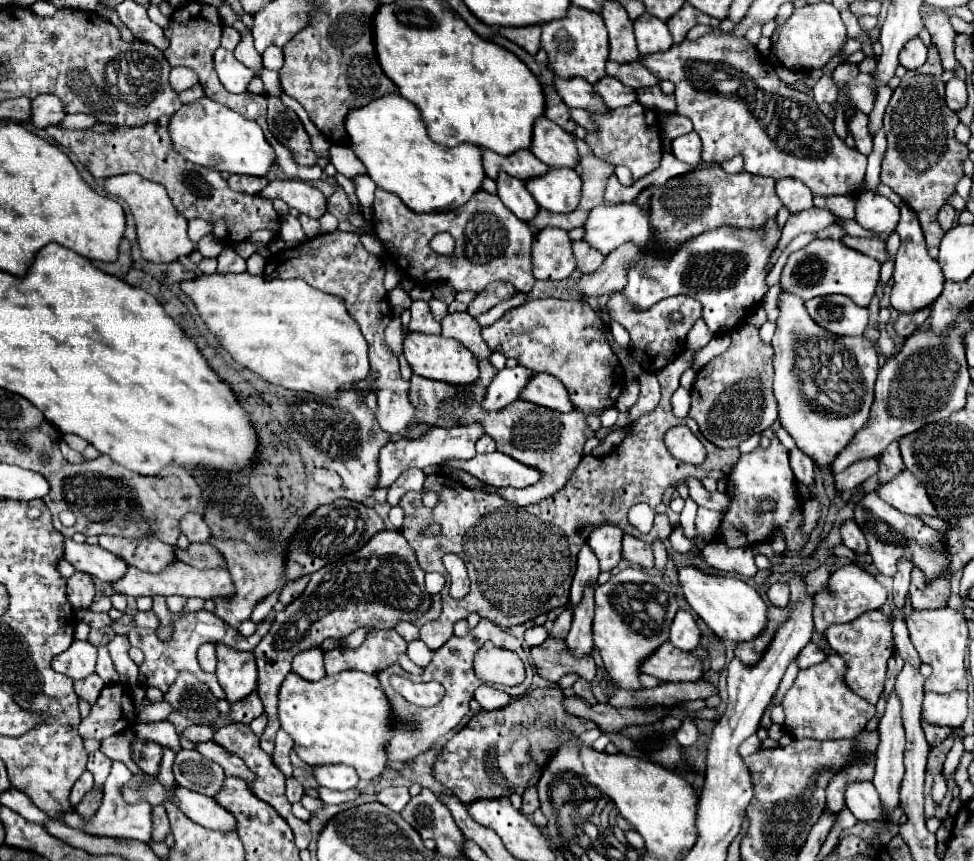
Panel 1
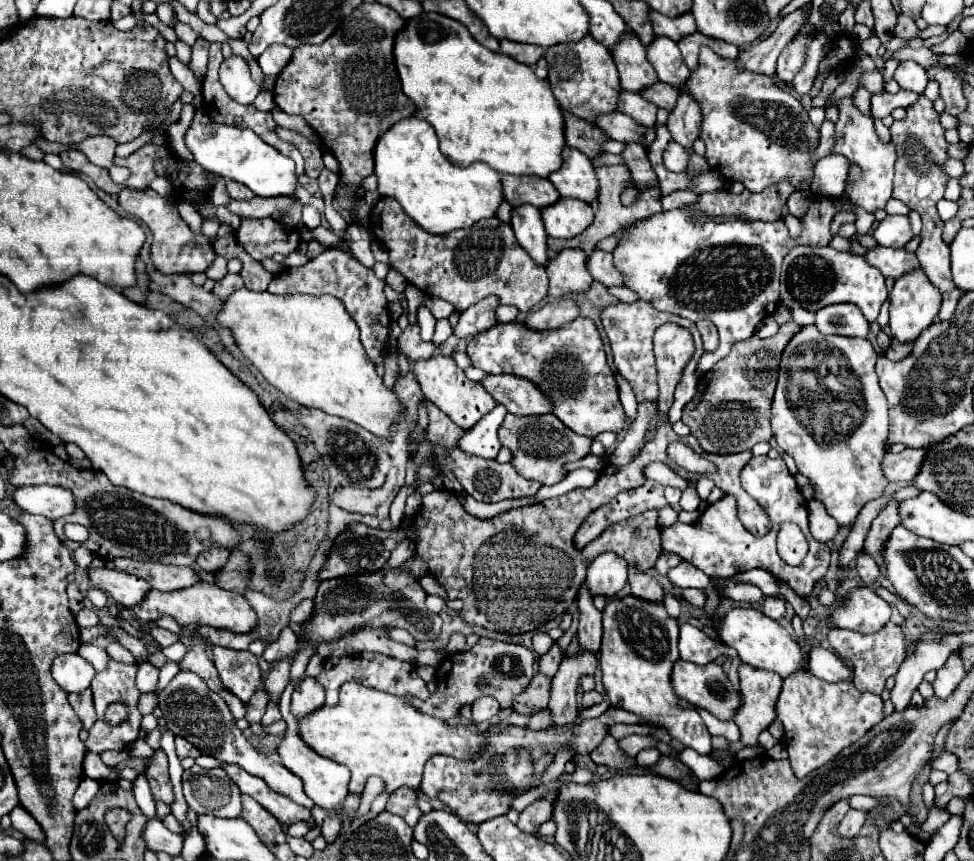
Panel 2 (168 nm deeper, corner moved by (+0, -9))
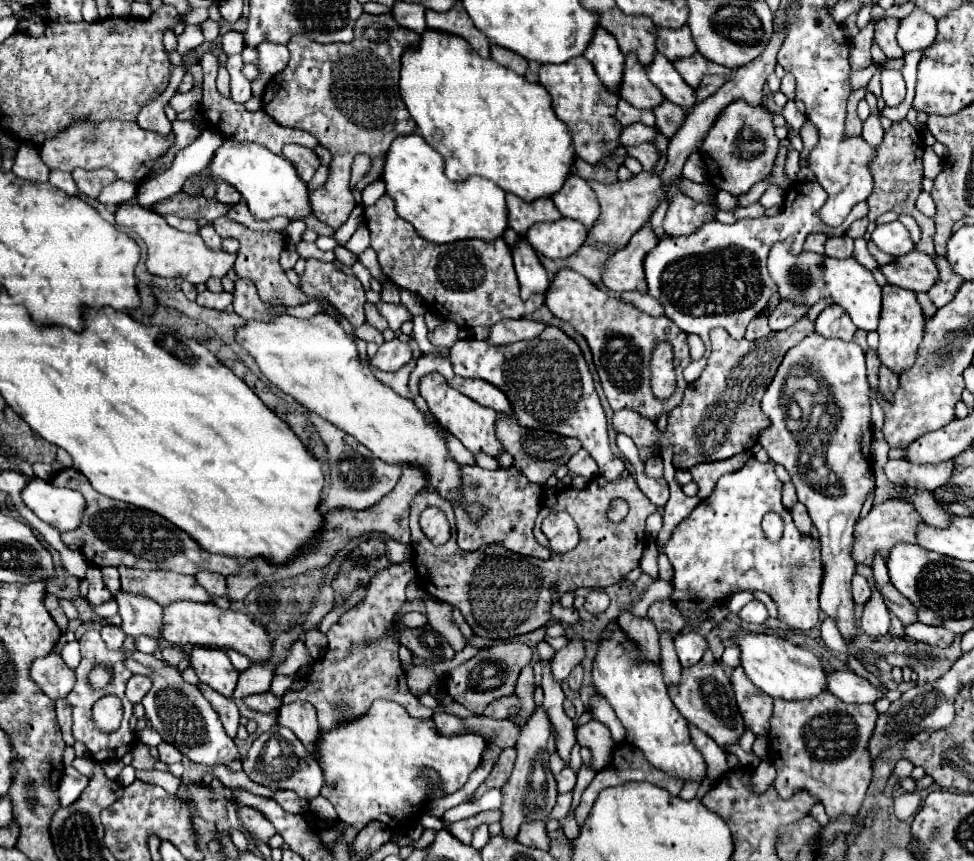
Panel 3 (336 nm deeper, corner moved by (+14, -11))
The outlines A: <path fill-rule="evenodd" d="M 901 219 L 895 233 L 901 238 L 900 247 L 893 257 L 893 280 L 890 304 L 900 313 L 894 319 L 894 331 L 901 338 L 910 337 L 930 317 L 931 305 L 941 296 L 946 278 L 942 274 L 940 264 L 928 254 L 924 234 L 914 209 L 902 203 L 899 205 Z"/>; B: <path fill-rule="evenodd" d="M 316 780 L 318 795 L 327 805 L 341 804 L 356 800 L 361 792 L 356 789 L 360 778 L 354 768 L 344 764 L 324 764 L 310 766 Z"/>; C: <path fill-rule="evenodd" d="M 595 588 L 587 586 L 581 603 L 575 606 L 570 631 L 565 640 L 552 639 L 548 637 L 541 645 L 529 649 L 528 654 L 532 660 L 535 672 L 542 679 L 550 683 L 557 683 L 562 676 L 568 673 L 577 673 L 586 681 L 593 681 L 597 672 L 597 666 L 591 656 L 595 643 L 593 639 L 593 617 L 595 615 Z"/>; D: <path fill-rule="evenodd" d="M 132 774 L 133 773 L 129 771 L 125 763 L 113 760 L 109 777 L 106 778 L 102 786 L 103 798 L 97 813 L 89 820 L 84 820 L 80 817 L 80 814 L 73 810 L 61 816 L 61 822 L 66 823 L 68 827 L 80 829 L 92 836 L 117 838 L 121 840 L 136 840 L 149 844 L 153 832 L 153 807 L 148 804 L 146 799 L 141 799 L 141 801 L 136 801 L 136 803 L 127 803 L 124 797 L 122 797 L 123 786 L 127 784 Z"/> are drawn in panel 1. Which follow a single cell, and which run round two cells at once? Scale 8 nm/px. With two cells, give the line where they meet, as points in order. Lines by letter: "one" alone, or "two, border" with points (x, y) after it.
A: two, border (930, 307), (927, 306), (901, 314)
B: two, border (317, 786), (325, 786), (334, 790), (355, 788)
C: two, border (565, 640), (565, 646), (571, 653), (576, 656), (590, 656)
D: one

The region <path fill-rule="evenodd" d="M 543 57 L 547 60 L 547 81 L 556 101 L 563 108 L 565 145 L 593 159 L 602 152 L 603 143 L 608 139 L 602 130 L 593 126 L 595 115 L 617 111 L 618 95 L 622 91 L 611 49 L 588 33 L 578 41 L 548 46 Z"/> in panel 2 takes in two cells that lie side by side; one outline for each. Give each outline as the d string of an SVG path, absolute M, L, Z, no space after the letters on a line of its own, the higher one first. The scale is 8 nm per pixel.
M588 33L578 41L548 46L543 57L547 60L547 81L561 109L591 124L595 115L617 111L618 95L622 87L611 49Z
M561 110L564 122L565 145L582 151L588 158L593 159L601 153L603 143L608 139L602 130L593 126L583 118Z

